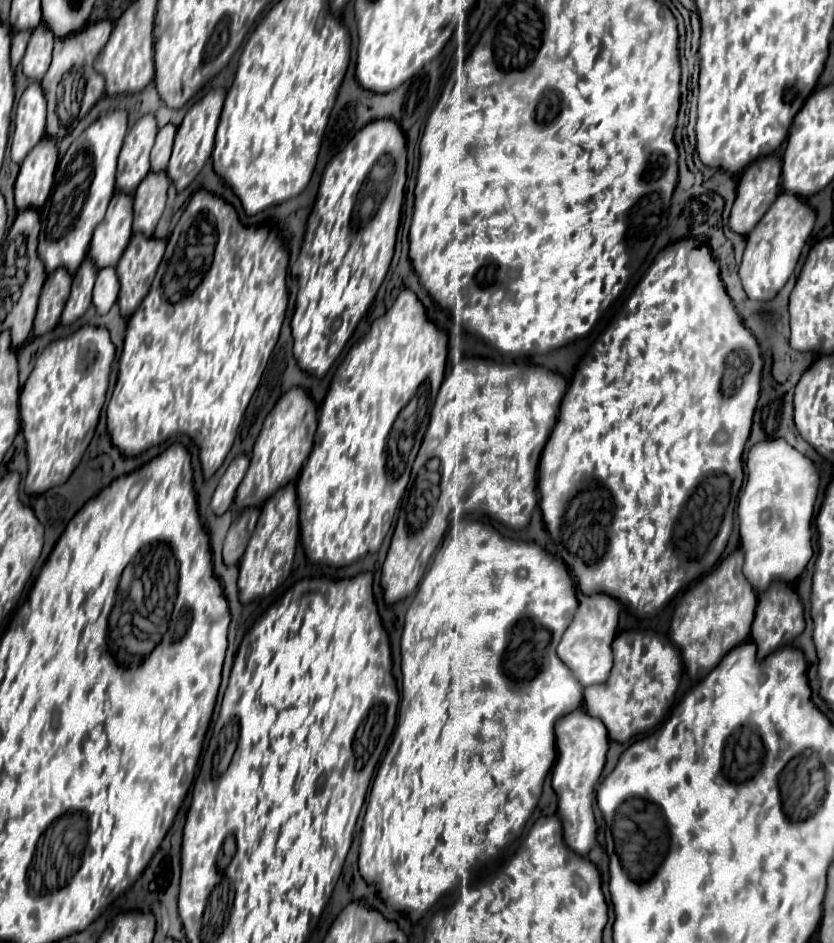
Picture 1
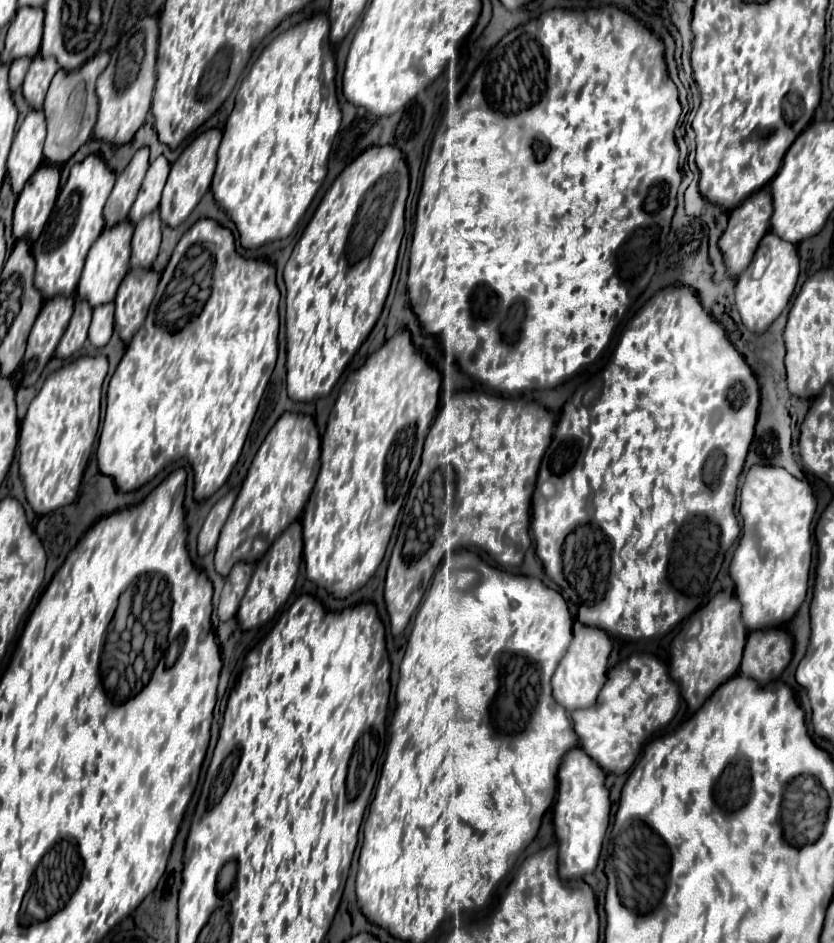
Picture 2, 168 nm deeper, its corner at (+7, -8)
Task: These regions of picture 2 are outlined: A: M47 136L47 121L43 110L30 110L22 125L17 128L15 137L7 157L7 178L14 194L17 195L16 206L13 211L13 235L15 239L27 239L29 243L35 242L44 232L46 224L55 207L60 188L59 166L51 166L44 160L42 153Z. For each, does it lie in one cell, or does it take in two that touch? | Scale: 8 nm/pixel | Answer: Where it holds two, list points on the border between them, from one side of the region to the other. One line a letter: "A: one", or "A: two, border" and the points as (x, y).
A: two, border (45, 163), (31, 175), (18, 196)

